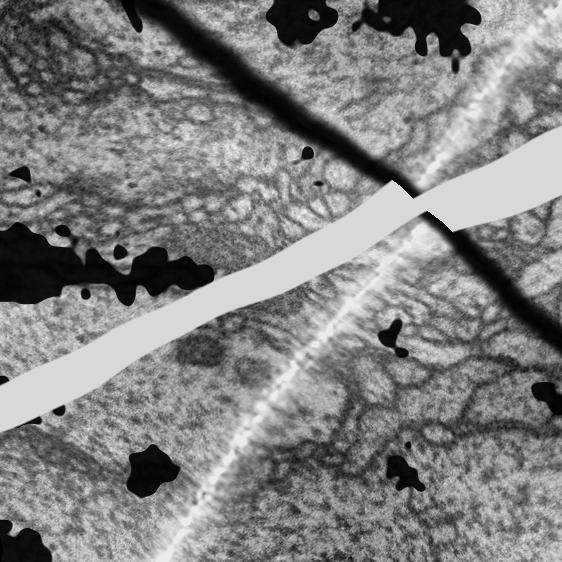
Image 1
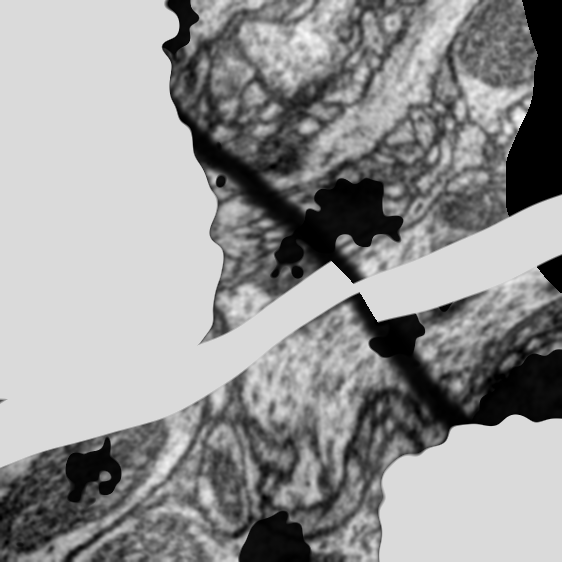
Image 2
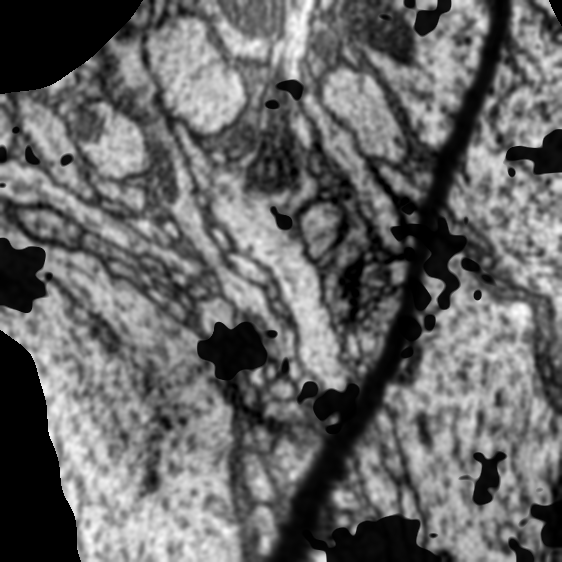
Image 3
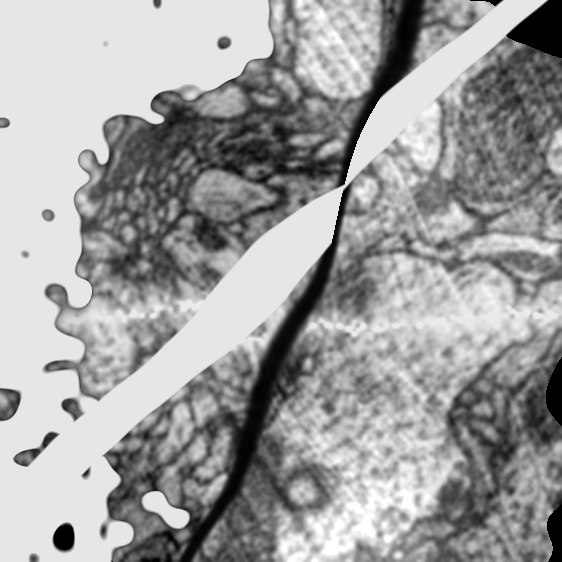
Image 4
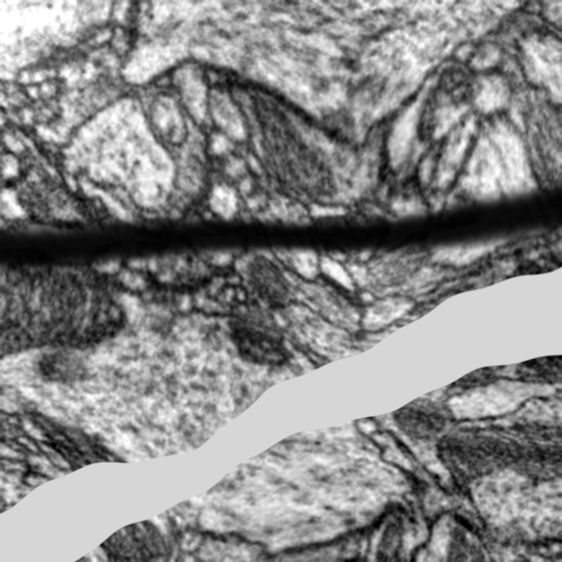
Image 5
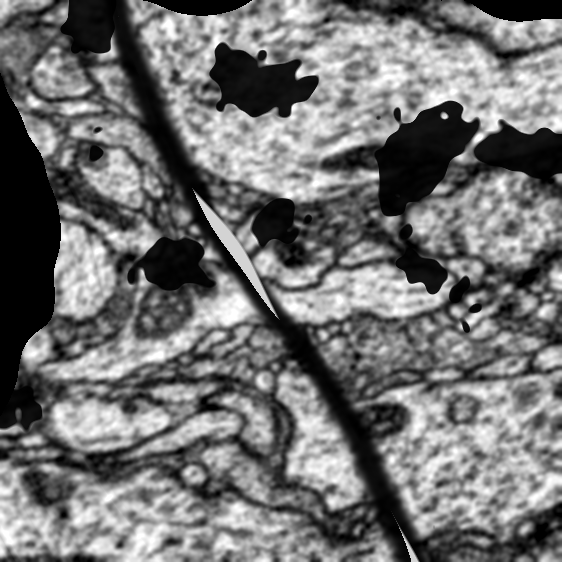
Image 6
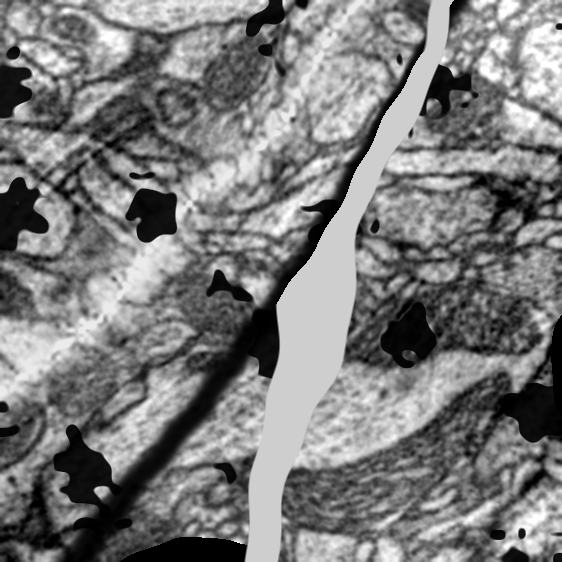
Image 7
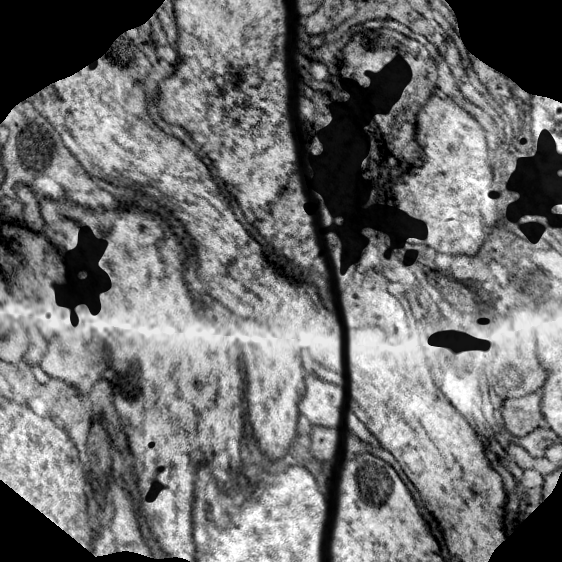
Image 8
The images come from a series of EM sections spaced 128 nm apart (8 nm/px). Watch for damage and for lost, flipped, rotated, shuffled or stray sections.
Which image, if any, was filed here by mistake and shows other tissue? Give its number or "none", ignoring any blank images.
8

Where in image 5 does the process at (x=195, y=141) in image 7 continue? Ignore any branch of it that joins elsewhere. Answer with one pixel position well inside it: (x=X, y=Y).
(x=283, y=216)

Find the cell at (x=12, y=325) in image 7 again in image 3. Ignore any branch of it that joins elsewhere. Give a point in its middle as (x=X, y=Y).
(x=356, y=99)

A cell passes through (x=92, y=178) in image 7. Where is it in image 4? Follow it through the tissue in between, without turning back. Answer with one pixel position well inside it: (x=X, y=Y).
(x=218, y=99)

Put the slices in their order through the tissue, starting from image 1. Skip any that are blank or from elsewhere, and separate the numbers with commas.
1, 3, 6, 2, 4, 5, 7

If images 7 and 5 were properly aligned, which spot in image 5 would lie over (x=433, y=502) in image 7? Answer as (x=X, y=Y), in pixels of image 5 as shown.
(x=52, y=465)

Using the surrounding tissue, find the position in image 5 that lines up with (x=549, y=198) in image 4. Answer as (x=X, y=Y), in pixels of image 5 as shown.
(x=460, y=492)

